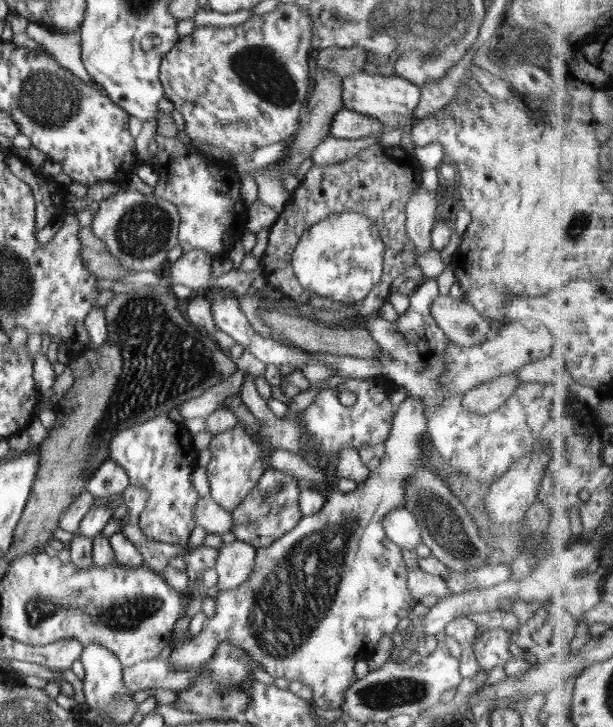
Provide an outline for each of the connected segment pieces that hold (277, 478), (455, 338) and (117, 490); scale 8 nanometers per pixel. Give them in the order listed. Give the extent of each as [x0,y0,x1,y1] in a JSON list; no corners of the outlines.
[[230,471,304,548],[430,294,492,346],[85,459,130,500]]

